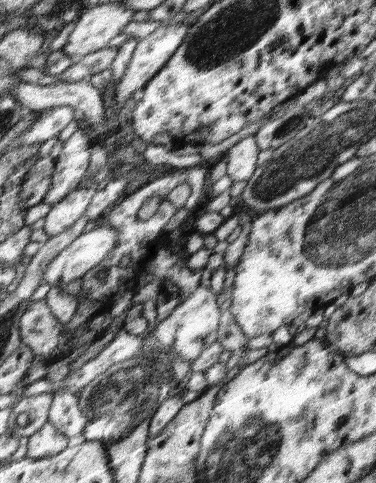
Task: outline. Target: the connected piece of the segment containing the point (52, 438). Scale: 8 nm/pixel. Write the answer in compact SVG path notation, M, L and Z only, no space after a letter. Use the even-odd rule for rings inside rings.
M49 421L39 431L28 437L27 458L45 458L63 452L69 446L68 436Z

